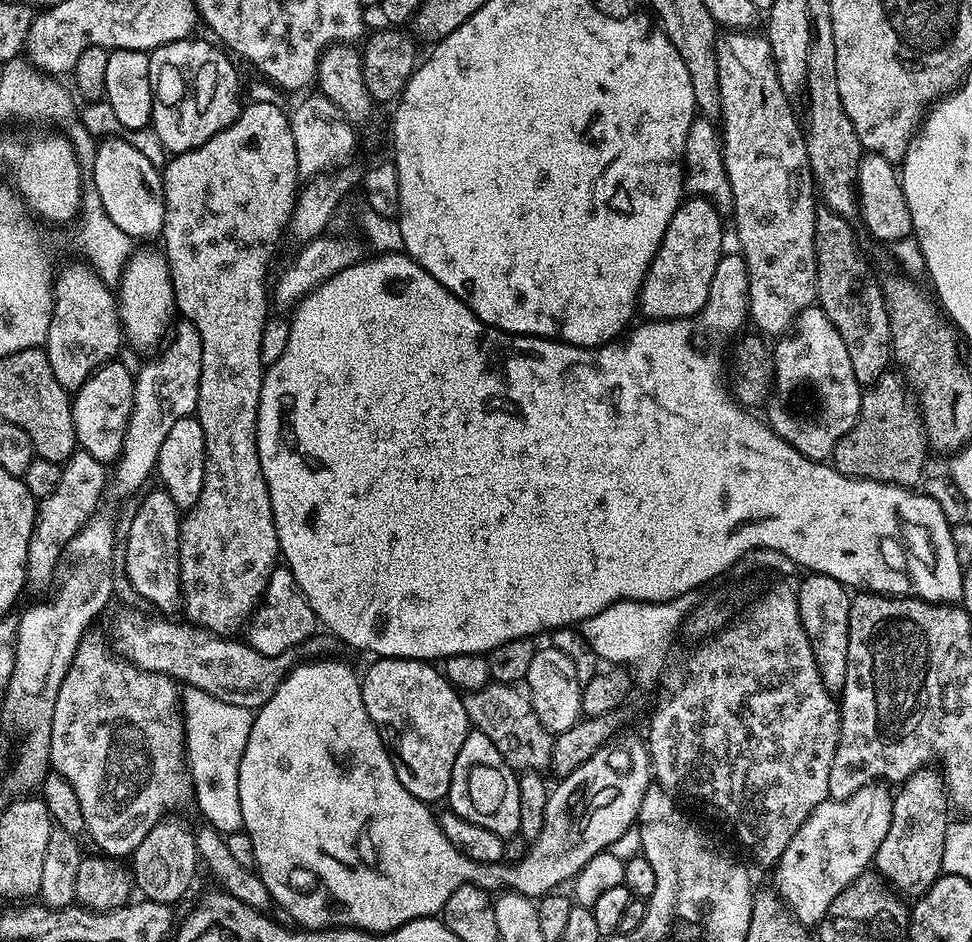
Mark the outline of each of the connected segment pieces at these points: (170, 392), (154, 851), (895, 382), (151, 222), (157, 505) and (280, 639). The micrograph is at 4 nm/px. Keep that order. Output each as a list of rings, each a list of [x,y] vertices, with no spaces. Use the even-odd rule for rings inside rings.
[[[137,372],[134,379],[134,406],[126,426],[124,445],[120,457],[114,461],[114,475],[110,480],[111,491],[113,488],[120,496],[138,491],[148,479],[153,479],[158,462],[158,450],[162,450],[162,441],[166,439],[166,433],[174,427],[174,422],[178,422],[178,418],[195,413],[198,399],[196,380],[156,380],[156,376],[141,376]]]
[[[168,814],[159,820],[138,842],[136,849],[130,857],[132,878],[139,895],[146,900],[162,902],[163,904],[175,905],[188,892],[192,879],[198,872],[198,861],[196,858],[196,834],[184,820],[179,820],[174,814]]]
[[[886,370],[863,389],[860,417],[855,426],[840,439],[830,457],[836,471],[851,480],[877,480],[883,484],[898,484],[912,488],[924,476],[930,445],[924,414],[917,397],[908,393],[910,384],[893,370]]]
[[[110,135],[107,138],[101,139],[96,145],[96,152],[92,157],[90,157],[90,164],[92,164],[92,180],[90,176],[90,184],[96,187],[95,199],[98,201],[101,208],[103,208],[104,213],[110,218],[110,222],[114,222],[114,226],[118,226],[118,230],[122,230],[126,235],[132,237],[133,241],[140,242],[140,240],[148,240],[151,236],[159,237],[164,231],[164,219],[166,218],[166,206],[164,205],[164,178],[161,169],[155,168],[150,164],[150,161],[143,154],[141,149],[136,149],[132,144],[131,139],[124,138],[124,140],[119,140],[121,137],[119,135]]]
[[[163,490],[152,492],[136,508],[128,524],[128,541],[122,544],[122,572],[128,575],[132,588],[144,600],[157,604],[161,613],[172,614],[182,604],[180,587],[180,521],[181,509]]]
[[[287,566],[272,569],[272,576],[268,579],[264,594],[247,621],[247,628],[246,643],[258,650],[258,654],[267,656],[277,656],[299,649],[304,641],[312,639],[318,628],[316,615],[307,598],[300,593],[294,574]]]

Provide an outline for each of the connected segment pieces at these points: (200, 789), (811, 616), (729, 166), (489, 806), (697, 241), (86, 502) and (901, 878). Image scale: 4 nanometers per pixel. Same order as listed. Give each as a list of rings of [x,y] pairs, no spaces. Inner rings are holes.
[[[185,687],[182,692],[182,740],[186,745],[186,767],[190,773],[191,791],[196,791],[196,804],[211,827],[217,828],[221,834],[241,831],[242,802],[238,798],[238,770],[240,759],[246,750],[246,742],[252,729],[253,709],[246,706],[230,706],[230,702],[222,702],[206,690]]]
[[[808,574],[805,577],[805,580],[796,588],[798,614],[802,618],[806,638],[810,638],[810,646],[814,650],[814,658],[818,662],[825,684],[829,689],[840,690],[846,682],[852,596],[849,589],[834,578],[815,574]]]
[[[724,30],[716,37],[716,57],[718,58],[718,90],[720,91],[720,114],[722,123],[722,143],[724,146],[724,165],[732,191],[731,215],[736,215],[736,236],[740,239],[738,251],[746,262],[748,271],[748,314],[751,323],[756,323],[765,337],[780,338],[795,325],[800,315],[807,308],[817,303],[816,298],[816,247],[814,246],[814,218],[818,207],[818,196],[814,191],[812,179],[812,167],[806,154],[806,142],[804,141],[804,128],[796,121],[796,112],[792,109],[793,101],[782,90],[776,73],[776,63],[770,54],[767,35],[755,36],[752,30]]]
[[[469,731],[454,761],[454,774],[446,797],[447,807],[474,822],[474,826],[486,826],[486,830],[494,830],[494,834],[505,838],[517,835],[520,823],[516,777],[517,773],[504,761],[503,752],[494,746],[494,742],[490,742],[490,738],[486,738],[486,734]]]
[[[692,196],[685,199],[670,218],[670,226],[666,226],[666,234],[662,234],[662,242],[654,254],[648,267],[648,273],[640,287],[638,297],[639,315],[644,315],[645,321],[654,320],[687,320],[695,317],[706,306],[710,294],[710,282],[714,282],[714,274],[724,245],[724,224],[720,221],[721,209],[717,208],[711,200],[702,196]]]
[[[83,450],[76,451],[62,465],[62,478],[54,489],[54,494],[39,501],[28,551],[28,580],[31,583],[36,583],[40,588],[46,587],[47,584],[49,587],[53,583],[58,558],[62,554],[66,542],[70,542],[70,538],[74,538],[74,534],[78,534],[78,530],[82,530],[82,526],[87,520],[97,515],[99,508],[96,507],[100,504],[100,495],[103,494],[104,488],[106,492],[106,485],[110,480],[109,469],[107,472],[104,468],[107,468],[105,461],[94,458]]]
[[[921,769],[899,785],[900,793],[892,797],[890,830],[886,830],[886,838],[882,838],[882,846],[876,851],[874,868],[877,868],[879,879],[904,898],[923,896],[942,875],[943,842],[950,821],[950,805],[942,776],[932,771]]]

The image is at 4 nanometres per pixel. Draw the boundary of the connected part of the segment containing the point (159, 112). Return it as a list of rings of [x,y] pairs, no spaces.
[[[189,38],[187,40],[179,40],[178,42],[170,42],[164,44],[160,48],[151,49],[148,61],[150,62],[150,74],[153,76],[152,81],[152,122],[150,125],[151,131],[154,133],[155,139],[160,141],[160,145],[168,154],[178,152],[189,152],[198,146],[202,146],[202,142],[206,142],[210,138],[214,138],[214,134],[218,134],[224,128],[235,122],[240,117],[240,109],[242,101],[240,101],[240,80],[236,77],[236,68],[231,64],[229,53],[221,50],[215,43],[207,44],[204,40],[196,40],[197,38]]]

